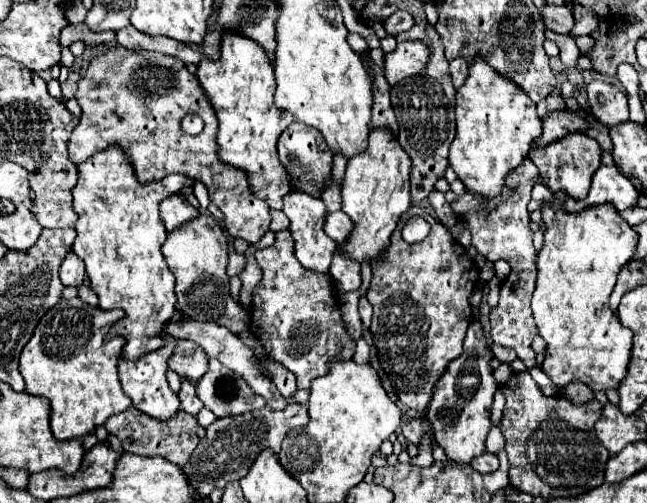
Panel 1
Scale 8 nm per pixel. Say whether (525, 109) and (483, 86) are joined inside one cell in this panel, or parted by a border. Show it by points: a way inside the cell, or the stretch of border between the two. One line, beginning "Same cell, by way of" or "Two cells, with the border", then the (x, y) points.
Same cell, by way of (513, 112)

